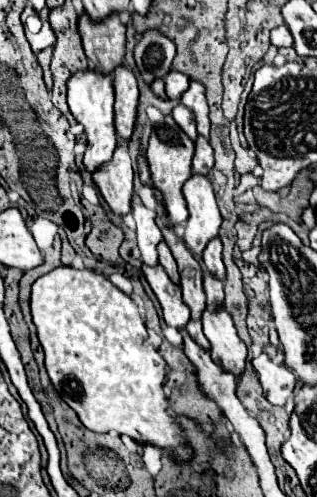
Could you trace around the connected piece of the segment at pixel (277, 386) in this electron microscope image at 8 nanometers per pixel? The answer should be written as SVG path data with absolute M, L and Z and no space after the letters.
M265 352L257 358L253 358L253 368L259 376L265 398L271 404L285 406L287 398L293 396L293 388L297 382L295 374L289 368L285 368L283 364L273 364Z

